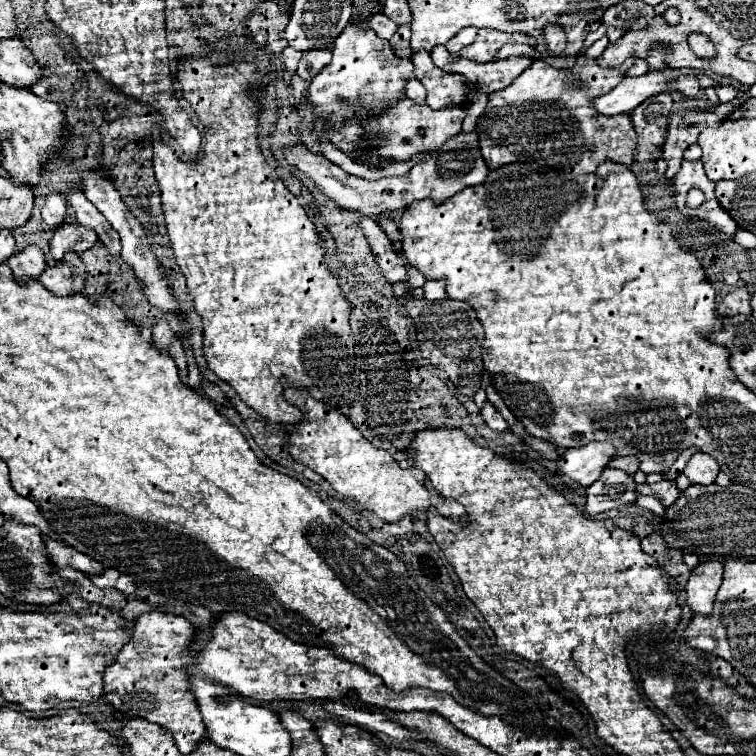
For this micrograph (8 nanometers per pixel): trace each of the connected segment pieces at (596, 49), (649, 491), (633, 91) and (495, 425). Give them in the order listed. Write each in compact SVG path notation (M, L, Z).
M607 35L605 37L601 37L599 41L595 41L589 49L587 49L587 53L585 53L585 57L591 57L591 59L595 59L595 57L599 57L605 49L607 49L607 45L609 45L609 39L607 39Z
M663 479L661 483L655 483L655 485L647 485L647 483L639 485L639 495L653 495L661 501L661 505L671 507L677 501L677 497L681 495L681 491L677 489L675 481Z
M647 73L641 77L623 79L613 91L595 99L595 109L601 115L619 115L631 113L637 105L655 97L659 93L669 91L669 79L663 73Z
M485 401L485 405L481 407L481 417L483 417L483 421L485 421L491 429L495 429L495 431L505 431L505 429L507 429L505 419L499 415L499 411L497 411L489 401Z

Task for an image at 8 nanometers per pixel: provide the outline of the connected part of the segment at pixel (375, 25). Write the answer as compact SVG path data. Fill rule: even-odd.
M377 13L377 15L373 15L367 23L365 23L367 27L371 27L381 39L385 39L385 41L389 41L393 35L395 35L395 31L397 31L397 23L393 23L389 17L385 17L383 13Z

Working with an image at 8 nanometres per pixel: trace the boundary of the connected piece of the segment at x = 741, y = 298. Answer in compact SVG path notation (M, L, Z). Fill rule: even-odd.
M733 291L729 293L729 297L725 295L725 299L721 299L721 305L717 307L717 315L719 317L727 317L727 315L735 315L735 313L751 313L751 305L749 305L751 295L747 291Z

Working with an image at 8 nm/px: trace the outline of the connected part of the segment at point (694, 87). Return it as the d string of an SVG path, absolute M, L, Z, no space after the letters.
M681 75L675 85L677 85L675 89L681 91L683 95L687 95L687 97L695 97L699 93L699 89L701 89L699 79L695 75Z

